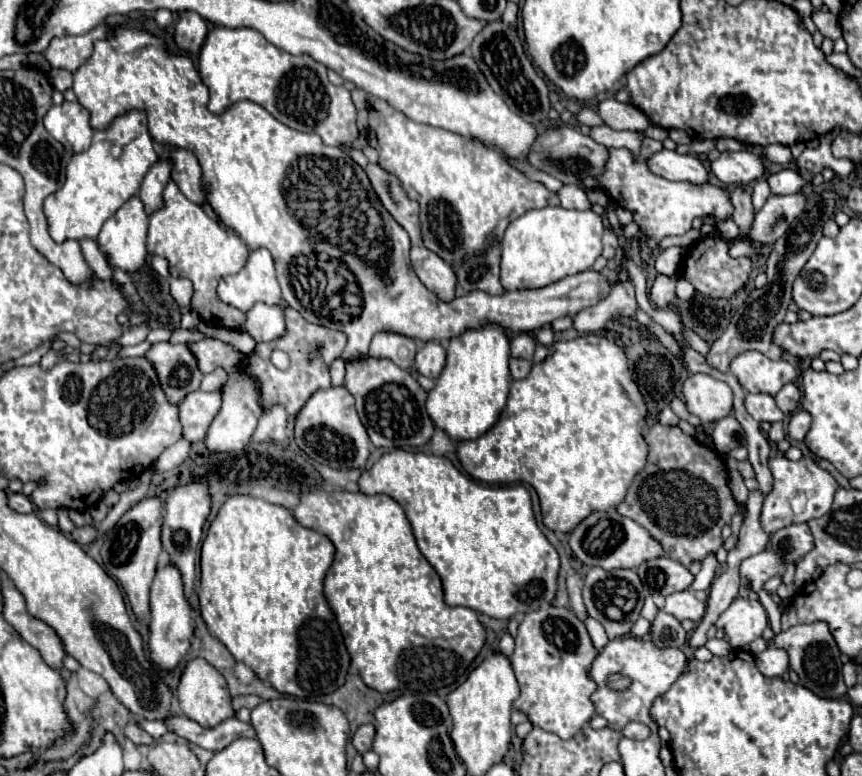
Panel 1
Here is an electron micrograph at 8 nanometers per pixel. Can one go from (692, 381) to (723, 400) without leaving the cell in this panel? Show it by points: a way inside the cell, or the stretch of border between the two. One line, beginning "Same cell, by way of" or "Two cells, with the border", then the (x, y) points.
Same cell, by way of (709, 384)

